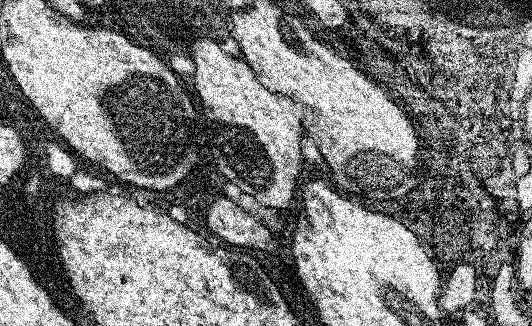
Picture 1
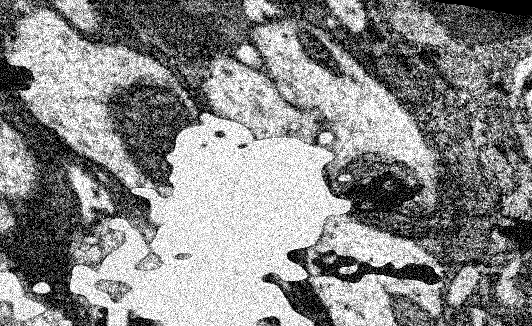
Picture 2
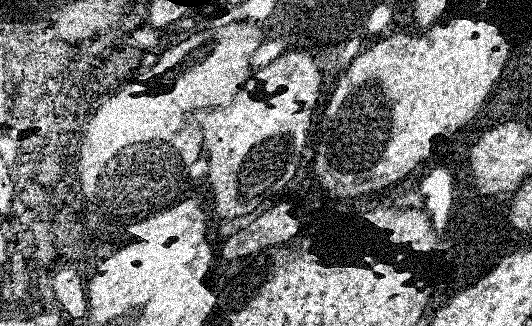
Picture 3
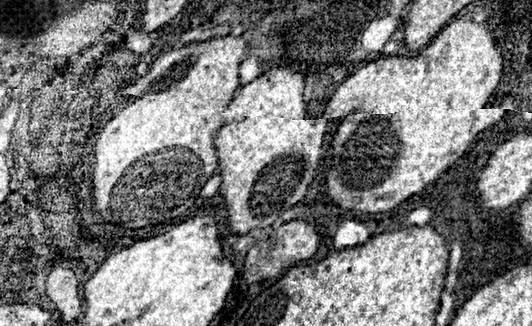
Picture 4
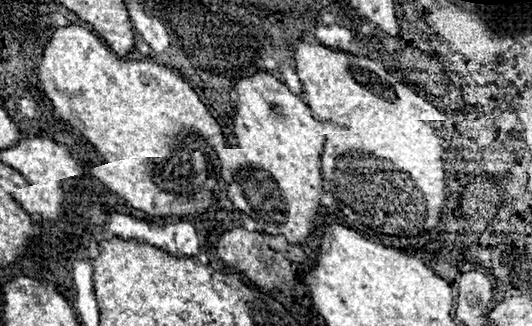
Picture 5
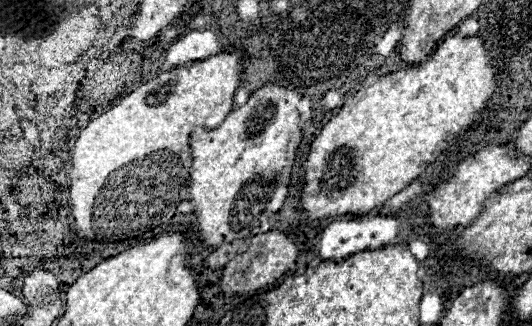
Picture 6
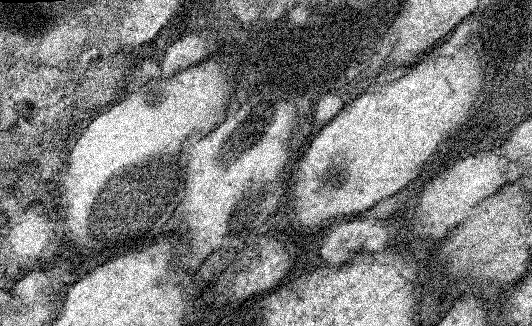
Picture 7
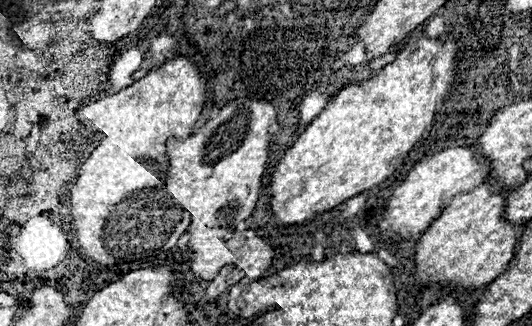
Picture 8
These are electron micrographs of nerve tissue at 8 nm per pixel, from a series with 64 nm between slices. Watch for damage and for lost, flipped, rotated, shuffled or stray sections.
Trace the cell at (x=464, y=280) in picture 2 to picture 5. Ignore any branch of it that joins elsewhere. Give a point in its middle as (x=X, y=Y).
(x=474, y=294)

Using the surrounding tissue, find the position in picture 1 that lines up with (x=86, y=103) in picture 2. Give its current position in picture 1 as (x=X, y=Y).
(x=98, y=108)

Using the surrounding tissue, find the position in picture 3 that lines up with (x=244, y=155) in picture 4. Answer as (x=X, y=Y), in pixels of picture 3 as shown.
(x=222, y=149)

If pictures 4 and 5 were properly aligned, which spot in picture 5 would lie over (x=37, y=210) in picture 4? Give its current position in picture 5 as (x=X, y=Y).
(x=495, y=213)

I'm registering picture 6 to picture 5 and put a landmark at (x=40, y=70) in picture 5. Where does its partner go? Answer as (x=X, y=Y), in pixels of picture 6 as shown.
(x=502, y=73)

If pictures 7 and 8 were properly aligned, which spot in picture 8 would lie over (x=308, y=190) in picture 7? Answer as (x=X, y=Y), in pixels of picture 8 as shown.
(x=293, y=182)

